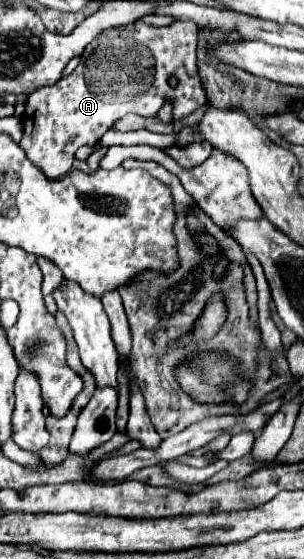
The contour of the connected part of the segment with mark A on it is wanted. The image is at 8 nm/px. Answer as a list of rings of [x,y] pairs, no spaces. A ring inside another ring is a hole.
[[[175,21],[169,27],[151,27],[145,23],[133,23],[129,27],[111,27],[101,31],[99,39],[93,39],[77,65],[77,69],[69,75],[59,79],[59,83],[51,87],[41,87],[39,91],[31,93],[25,103],[23,115],[23,139],[21,147],[25,149],[31,163],[35,163],[49,179],[59,179],[69,173],[71,163],[75,159],[75,151],[81,145],[93,145],[119,117],[127,113],[137,113],[141,117],[153,117],[161,105],[163,97],[175,99],[173,119],[183,119],[197,107],[207,103],[205,91],[201,87],[201,79],[197,75],[197,57],[195,57],[195,43],[197,43],[195,23],[181,23]],[[171,77],[177,77],[177,85],[169,83]]]

